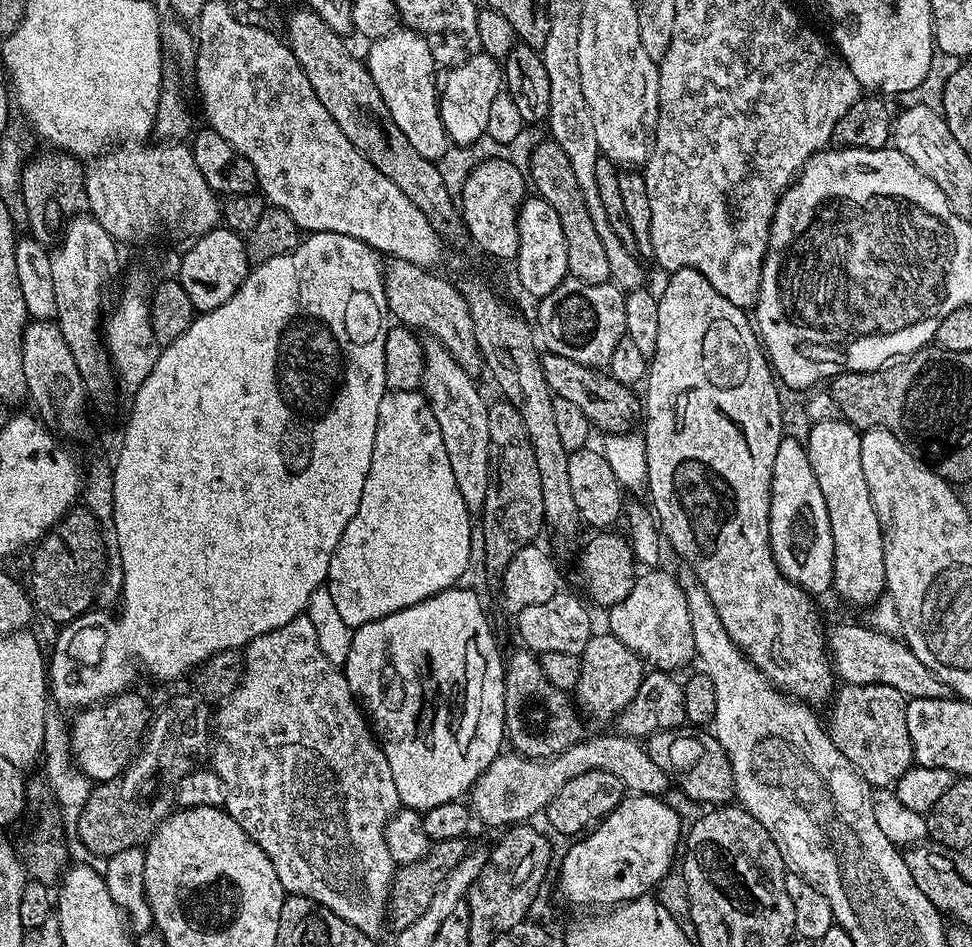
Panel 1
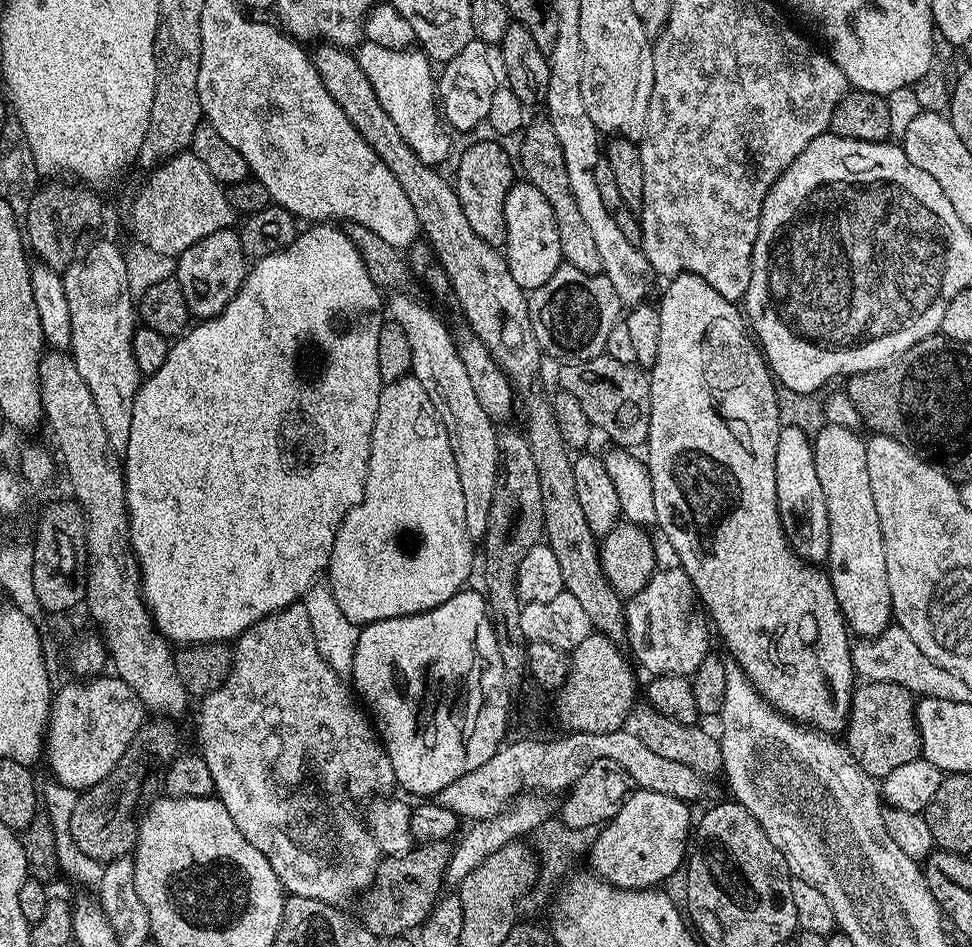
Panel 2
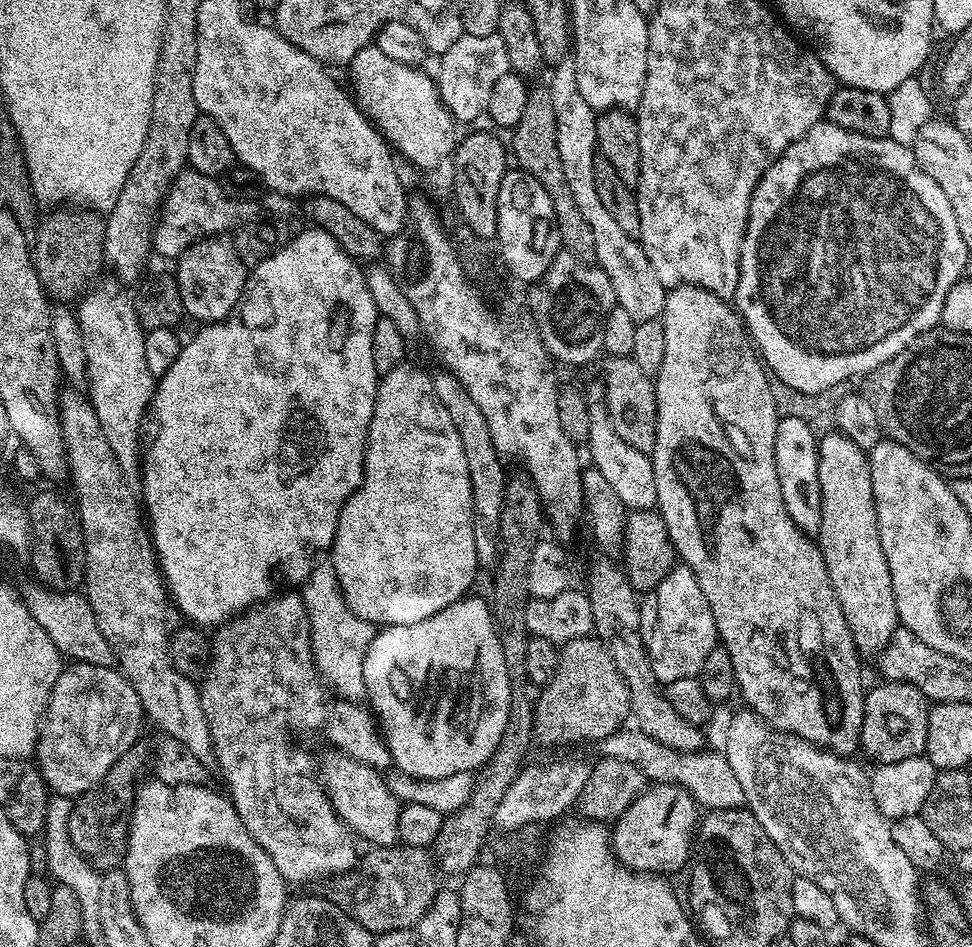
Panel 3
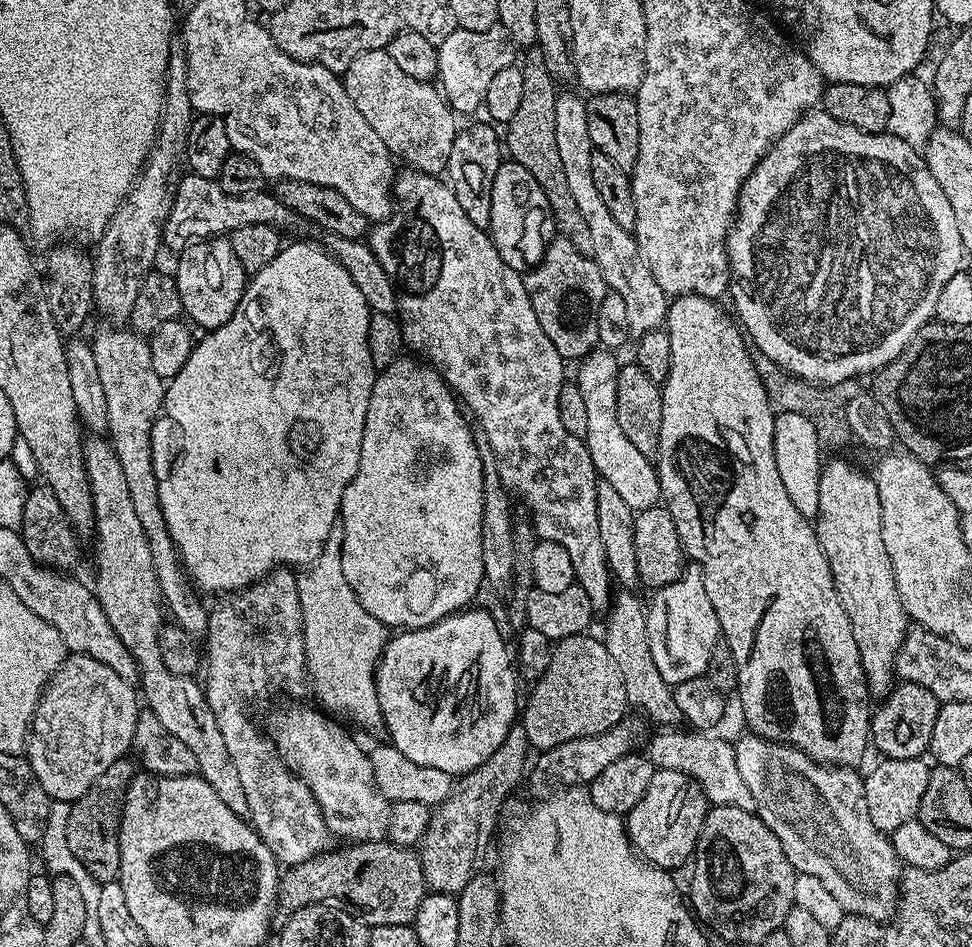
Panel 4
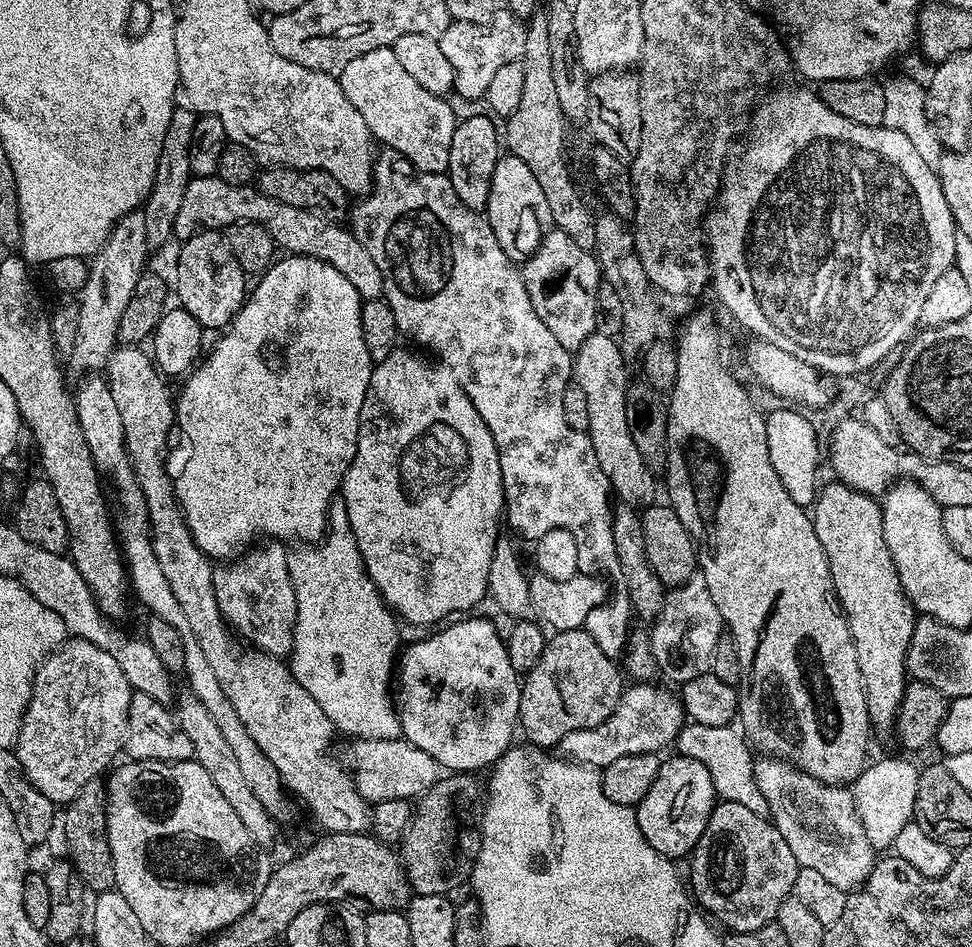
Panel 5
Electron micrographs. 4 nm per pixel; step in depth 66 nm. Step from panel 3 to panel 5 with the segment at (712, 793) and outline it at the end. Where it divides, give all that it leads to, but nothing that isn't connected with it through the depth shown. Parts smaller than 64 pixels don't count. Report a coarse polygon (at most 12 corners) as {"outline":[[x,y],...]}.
{"outline":[[685,723],[675,751],[720,800],[760,812],[754,752],[735,727]]}

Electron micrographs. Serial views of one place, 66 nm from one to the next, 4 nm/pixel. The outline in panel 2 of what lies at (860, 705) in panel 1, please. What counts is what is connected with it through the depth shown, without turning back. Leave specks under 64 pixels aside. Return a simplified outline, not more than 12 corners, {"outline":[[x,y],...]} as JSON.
{"outline":[[852,693],[846,747],[874,778],[921,759],[917,697]]}

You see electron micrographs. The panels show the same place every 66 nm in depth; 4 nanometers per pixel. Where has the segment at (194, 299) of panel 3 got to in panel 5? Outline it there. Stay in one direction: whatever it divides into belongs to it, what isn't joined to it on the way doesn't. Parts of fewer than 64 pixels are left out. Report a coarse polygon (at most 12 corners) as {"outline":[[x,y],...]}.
{"outline":[[219,231],[179,246],[174,296],[205,330],[227,328],[246,273]]}

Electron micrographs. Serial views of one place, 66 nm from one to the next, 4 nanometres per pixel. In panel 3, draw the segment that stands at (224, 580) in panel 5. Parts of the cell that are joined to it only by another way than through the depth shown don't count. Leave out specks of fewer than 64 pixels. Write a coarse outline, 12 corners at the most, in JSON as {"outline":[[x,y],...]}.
{"outline":[[284,590],[211,637],[215,767],[289,885],[357,867],[292,732],[377,770],[367,707],[314,662]]}

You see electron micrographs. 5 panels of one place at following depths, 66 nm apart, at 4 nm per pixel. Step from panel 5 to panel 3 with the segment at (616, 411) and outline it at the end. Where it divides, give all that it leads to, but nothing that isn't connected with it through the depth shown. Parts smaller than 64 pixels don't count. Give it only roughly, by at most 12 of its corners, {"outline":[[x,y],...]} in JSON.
{"outline":[[599,391],[587,393],[593,467],[629,511],[653,509],[651,457],[614,431]]}

